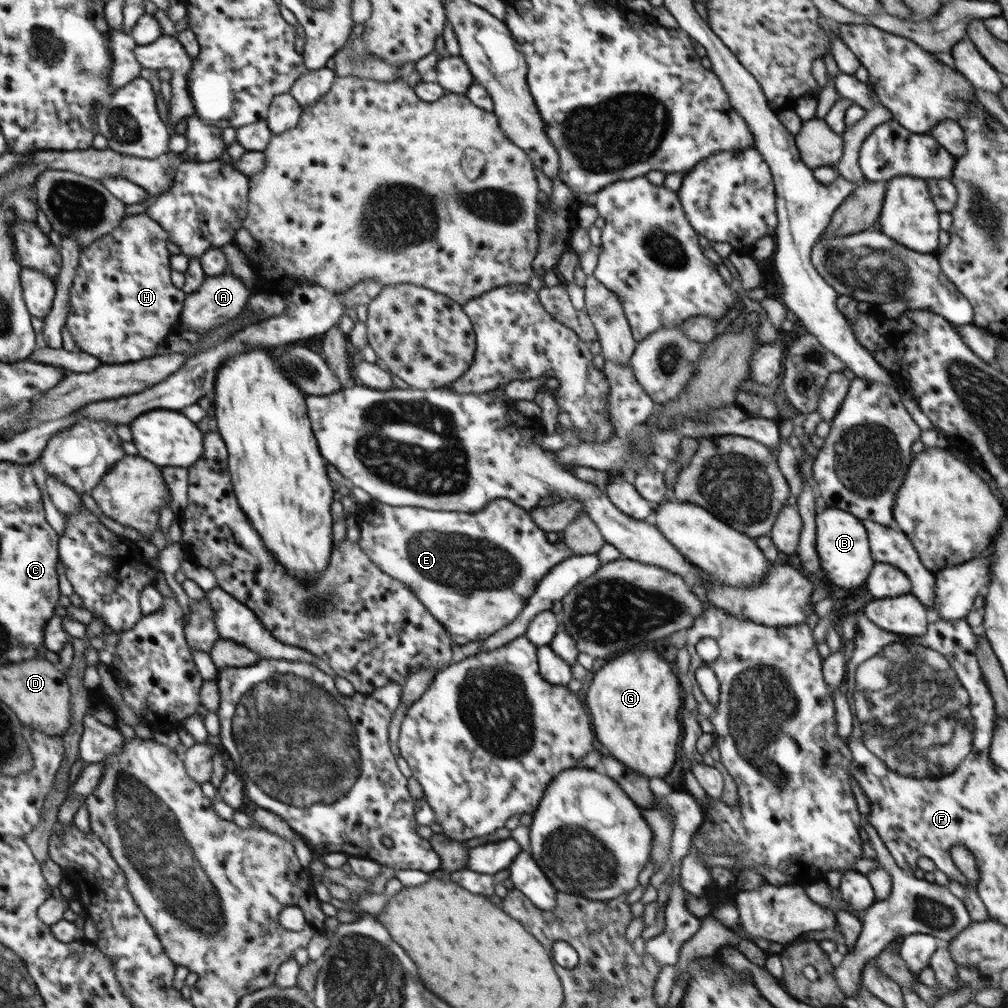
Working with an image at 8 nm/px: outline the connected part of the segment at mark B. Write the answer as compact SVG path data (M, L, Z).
M828 507L817 510L815 521L817 551L826 578L840 588L864 586L876 562L872 558L868 533L862 521L848 511Z

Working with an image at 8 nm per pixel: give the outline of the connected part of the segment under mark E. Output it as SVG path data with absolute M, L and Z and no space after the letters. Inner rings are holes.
M508 499L490 501L475 513L436 512L412 506L390 506L372 502L361 510L356 519L361 530L359 547L368 558L382 572L403 582L428 612L444 625L449 637L460 645L473 640L483 641L515 622L520 611L528 605L528 598L534 594L542 577L553 566L572 556L564 541L548 541L547 532L532 520L529 511Z

